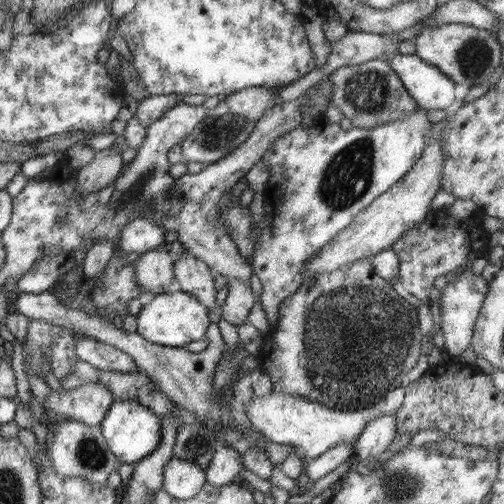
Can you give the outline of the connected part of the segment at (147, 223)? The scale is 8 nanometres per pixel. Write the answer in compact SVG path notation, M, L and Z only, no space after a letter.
M138 218L132 220L121 232L119 249L127 253L145 254L162 247L165 242L164 228L153 220Z

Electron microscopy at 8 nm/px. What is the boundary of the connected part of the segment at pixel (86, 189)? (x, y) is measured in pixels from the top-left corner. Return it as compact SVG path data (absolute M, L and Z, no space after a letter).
M109 148L96 151L94 160L79 169L79 174L76 176L75 194L91 194L114 183L120 175L122 165L118 149Z

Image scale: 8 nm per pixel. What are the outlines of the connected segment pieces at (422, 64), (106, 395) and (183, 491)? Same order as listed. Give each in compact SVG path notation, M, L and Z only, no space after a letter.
M398 52L388 59L388 64L422 109L451 110L457 105L455 82L420 56Z
M90 382L67 391L50 391L44 400L44 410L53 419L77 420L100 426L110 405L112 390L100 382Z
M173 457L164 466L162 489L178 500L193 499L206 483L206 472L198 464Z

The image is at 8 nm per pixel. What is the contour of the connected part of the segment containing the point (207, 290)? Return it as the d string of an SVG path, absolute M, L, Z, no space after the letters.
M190 252L183 254L174 266L173 276L180 284L180 290L191 294L202 302L209 313L220 307L216 304L216 284L214 283L215 273L202 260L195 258Z

